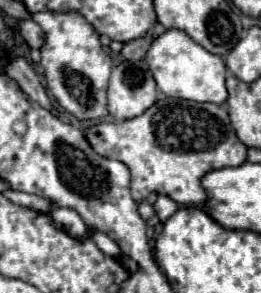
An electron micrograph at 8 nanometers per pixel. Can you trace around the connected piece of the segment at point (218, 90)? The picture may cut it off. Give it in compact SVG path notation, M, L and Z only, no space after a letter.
M166 30L160 38L156 38L148 50L146 64L156 80L158 90L162 90L170 98L212 102L212 104L224 104L228 100L226 90L228 68L224 60L198 46L190 36L186 36L180 30Z

